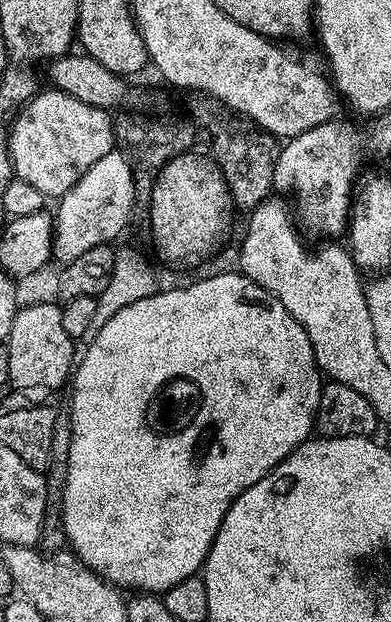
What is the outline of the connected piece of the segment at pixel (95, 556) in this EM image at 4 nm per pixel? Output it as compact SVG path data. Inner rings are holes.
M212 274L209 278L200 278L197 282L182 287L181 290L163 290L146 296L146 300L126 304L122 312L114 312L114 316L110 316L110 320L102 324L98 333L91 335L84 355L81 358L79 355L75 363L74 373L70 378L72 435L64 489L64 531L71 553L107 583L125 591L132 590L128 592L143 592L157 596L174 588L174 584L181 580L197 577L201 573L214 536L236 497L246 492L246 488L258 484L262 476L270 473L278 463L286 460L286 456L290 456L290 452L294 452L308 441L316 424L318 400L322 389L320 367L316 365L314 348L310 344L310 336L306 336L306 328L302 328L302 324L298 324L298 320L294 320L294 316L286 312L284 305L275 296L254 284L244 274ZM174 378L191 378L195 381L200 389L198 416L194 416L192 423L179 436L153 434L146 421L148 405L152 403L152 397Z

